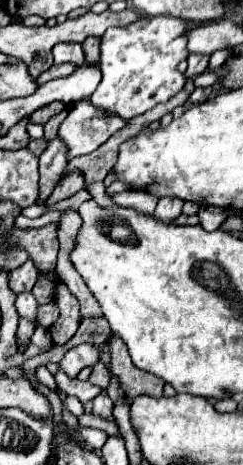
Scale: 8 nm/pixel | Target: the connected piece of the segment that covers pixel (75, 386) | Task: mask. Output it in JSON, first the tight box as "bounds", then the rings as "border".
{"bounds":[54,369,102,405],"border":[[[59,369],[54,378],[60,390],[67,395],[76,396],[82,405],[85,405],[102,391],[100,387],[93,385],[89,381],[80,381],[77,378],[70,379],[62,369]]]}

